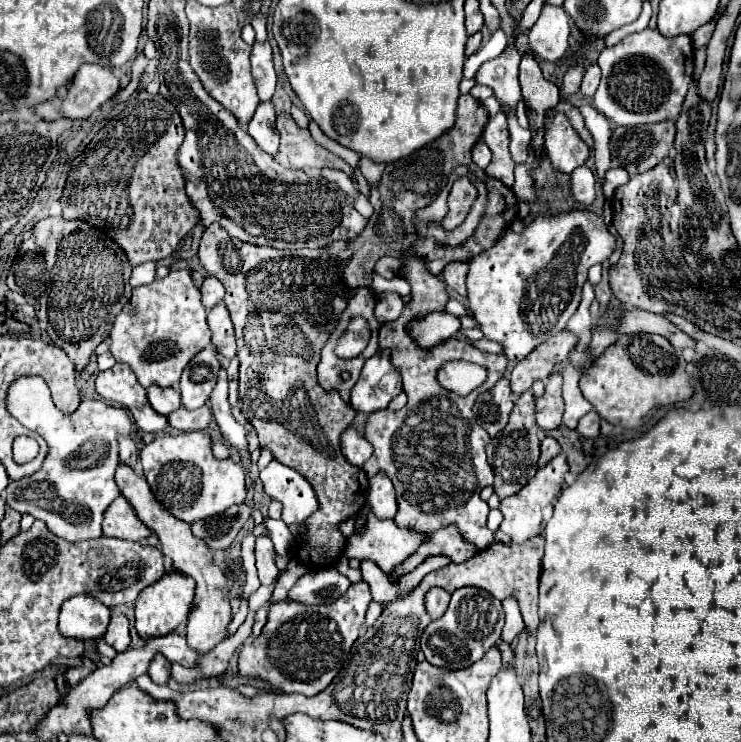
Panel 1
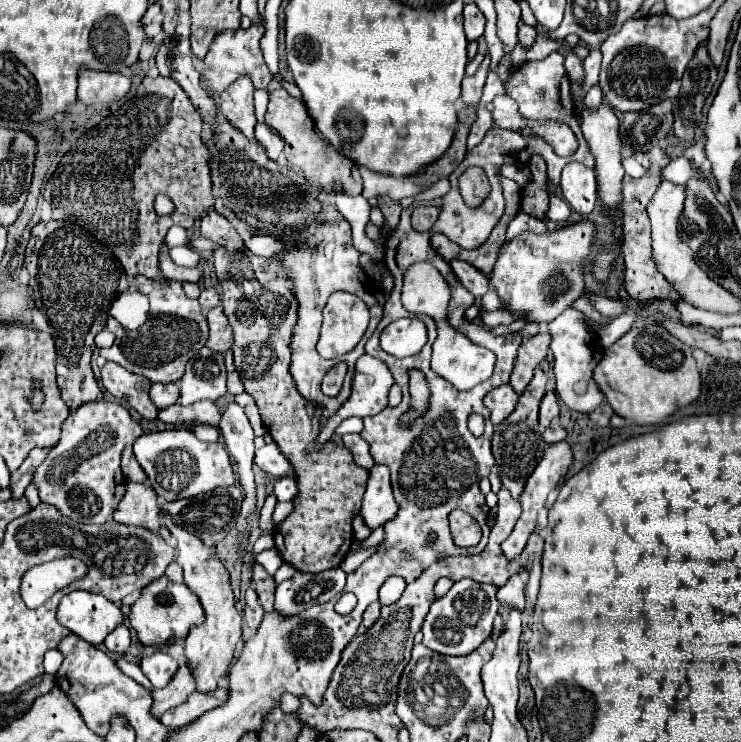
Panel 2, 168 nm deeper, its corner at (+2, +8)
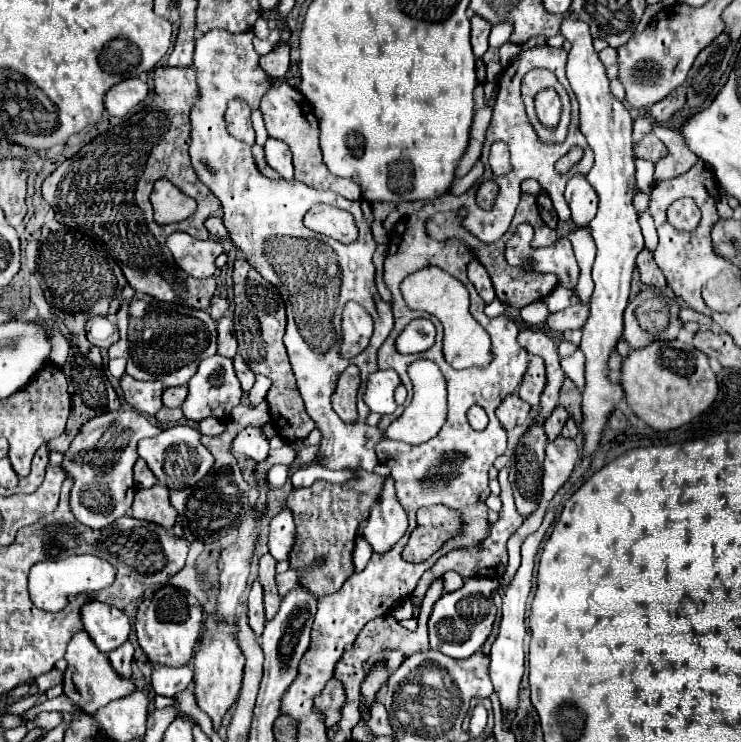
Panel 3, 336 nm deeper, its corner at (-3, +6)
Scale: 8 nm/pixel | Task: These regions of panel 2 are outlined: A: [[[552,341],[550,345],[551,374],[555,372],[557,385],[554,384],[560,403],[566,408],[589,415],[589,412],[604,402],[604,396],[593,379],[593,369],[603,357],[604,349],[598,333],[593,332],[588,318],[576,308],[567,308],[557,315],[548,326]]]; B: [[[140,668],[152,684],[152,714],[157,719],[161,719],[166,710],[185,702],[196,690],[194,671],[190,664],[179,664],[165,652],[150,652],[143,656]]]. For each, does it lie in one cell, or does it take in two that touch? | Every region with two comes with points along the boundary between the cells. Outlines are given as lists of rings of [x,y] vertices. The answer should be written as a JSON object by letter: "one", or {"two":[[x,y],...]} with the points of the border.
{"A":"one","B":{"two":[[179,664],[166,685],[152,689]]}}

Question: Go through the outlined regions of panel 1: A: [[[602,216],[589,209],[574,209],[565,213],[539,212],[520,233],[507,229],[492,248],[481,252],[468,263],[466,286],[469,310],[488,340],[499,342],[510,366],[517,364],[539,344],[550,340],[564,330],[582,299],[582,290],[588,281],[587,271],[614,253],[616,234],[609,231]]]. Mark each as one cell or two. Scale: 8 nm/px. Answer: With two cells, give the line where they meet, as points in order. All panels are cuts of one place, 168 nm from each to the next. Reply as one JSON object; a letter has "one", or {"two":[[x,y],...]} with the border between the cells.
{"A":"one"}

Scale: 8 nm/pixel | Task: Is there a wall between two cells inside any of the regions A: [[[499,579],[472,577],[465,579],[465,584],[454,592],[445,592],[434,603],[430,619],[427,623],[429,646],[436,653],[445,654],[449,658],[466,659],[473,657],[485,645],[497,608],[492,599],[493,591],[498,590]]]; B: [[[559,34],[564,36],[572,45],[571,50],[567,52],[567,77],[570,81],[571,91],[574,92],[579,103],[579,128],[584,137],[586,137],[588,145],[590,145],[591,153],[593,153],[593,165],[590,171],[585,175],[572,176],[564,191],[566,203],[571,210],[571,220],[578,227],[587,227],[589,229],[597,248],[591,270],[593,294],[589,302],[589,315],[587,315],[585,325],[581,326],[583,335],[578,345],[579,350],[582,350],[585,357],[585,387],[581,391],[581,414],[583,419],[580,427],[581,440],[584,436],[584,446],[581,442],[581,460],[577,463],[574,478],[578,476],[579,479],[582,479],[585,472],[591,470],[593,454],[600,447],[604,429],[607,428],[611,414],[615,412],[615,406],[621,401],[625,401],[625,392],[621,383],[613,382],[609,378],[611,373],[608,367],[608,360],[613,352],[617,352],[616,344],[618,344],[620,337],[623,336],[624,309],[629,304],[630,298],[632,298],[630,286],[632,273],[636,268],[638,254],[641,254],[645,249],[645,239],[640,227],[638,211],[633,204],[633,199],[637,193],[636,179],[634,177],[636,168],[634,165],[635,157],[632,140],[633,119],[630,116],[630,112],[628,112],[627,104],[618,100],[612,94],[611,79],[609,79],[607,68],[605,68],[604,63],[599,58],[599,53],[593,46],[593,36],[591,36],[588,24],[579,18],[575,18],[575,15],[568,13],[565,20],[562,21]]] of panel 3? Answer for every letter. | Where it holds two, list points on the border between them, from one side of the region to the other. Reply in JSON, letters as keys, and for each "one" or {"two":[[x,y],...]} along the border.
{"A":"one","B":{"two":[[585,175],[585,180],[593,188],[597,197],[596,211],[587,226]]}}

